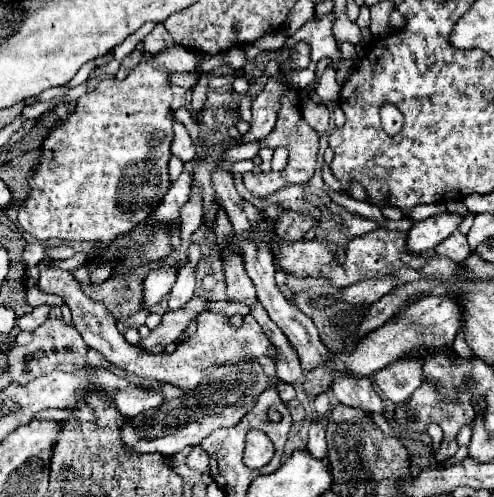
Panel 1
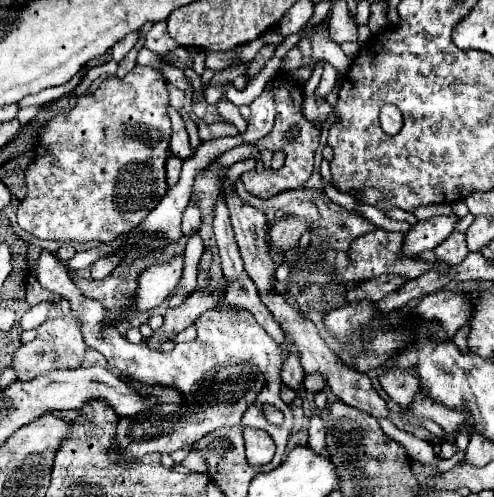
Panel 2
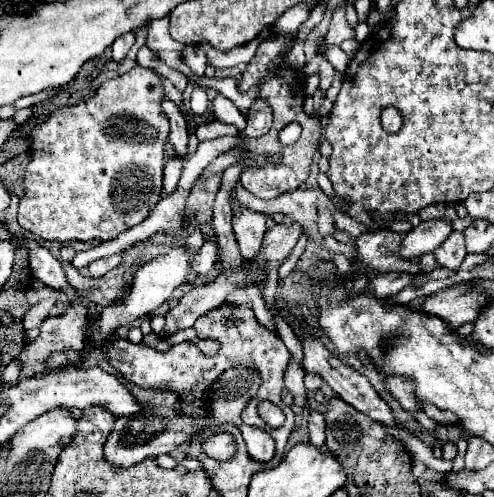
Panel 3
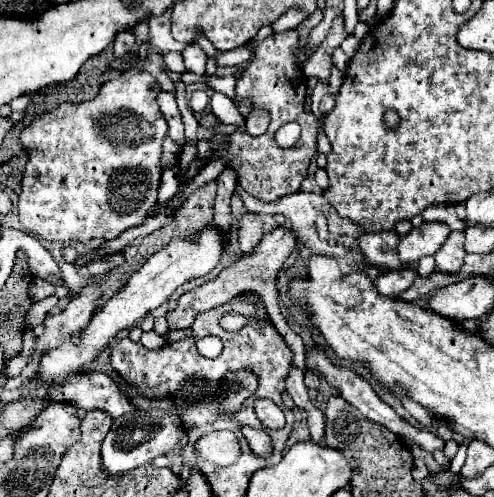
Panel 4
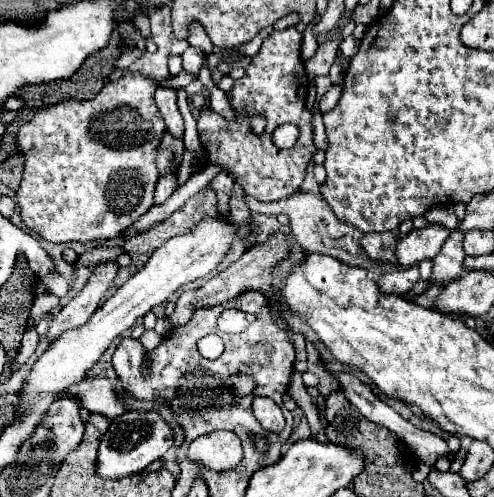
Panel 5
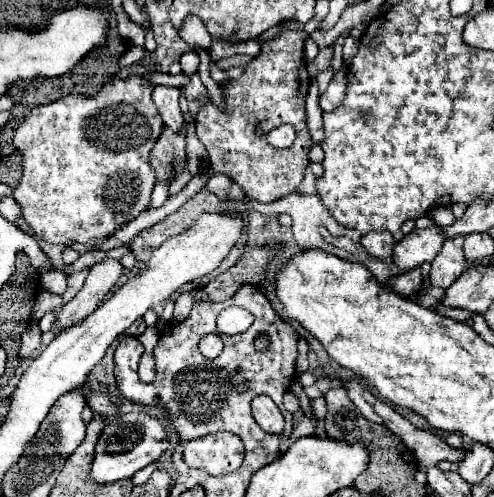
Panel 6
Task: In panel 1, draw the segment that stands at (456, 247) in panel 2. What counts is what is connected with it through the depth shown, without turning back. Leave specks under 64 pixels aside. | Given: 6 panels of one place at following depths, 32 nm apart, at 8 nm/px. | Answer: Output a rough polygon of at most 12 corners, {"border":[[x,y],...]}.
{"border":[[452,232],[436,254],[460,264],[472,252],[462,232]]}

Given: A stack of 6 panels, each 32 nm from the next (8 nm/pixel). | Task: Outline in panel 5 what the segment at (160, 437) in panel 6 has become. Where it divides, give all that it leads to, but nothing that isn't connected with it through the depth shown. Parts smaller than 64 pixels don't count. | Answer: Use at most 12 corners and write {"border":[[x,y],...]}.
{"border":[[126,412],[98,446],[96,476],[120,480],[172,446],[156,412]]}

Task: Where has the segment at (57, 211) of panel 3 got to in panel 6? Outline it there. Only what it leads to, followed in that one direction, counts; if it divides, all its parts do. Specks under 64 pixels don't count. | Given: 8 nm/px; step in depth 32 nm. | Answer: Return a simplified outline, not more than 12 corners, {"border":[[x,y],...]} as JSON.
{"border":[[138,76],[34,106],[14,200],[36,238],[146,210],[162,128]]}

